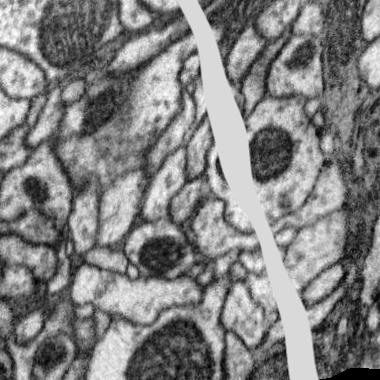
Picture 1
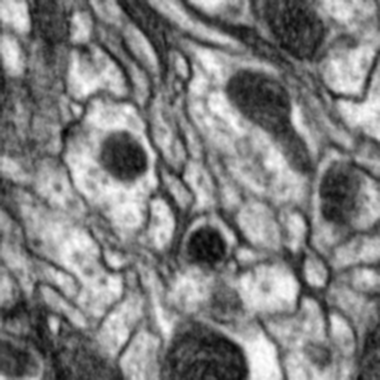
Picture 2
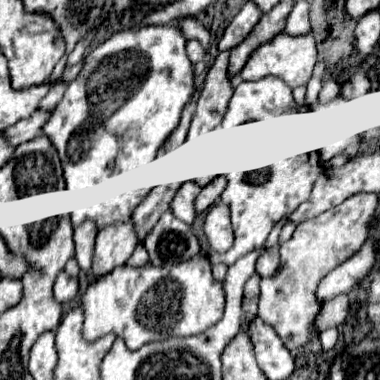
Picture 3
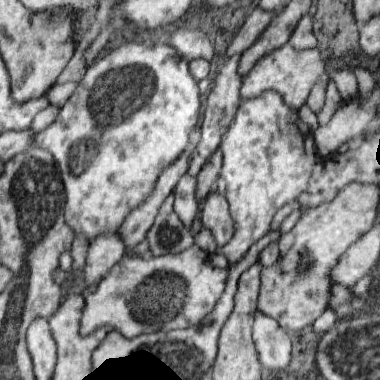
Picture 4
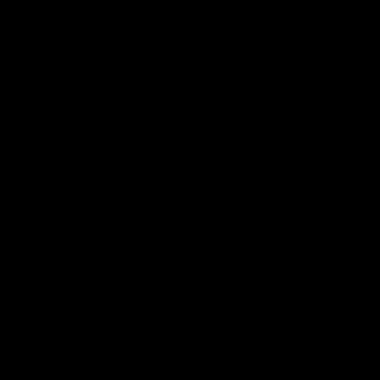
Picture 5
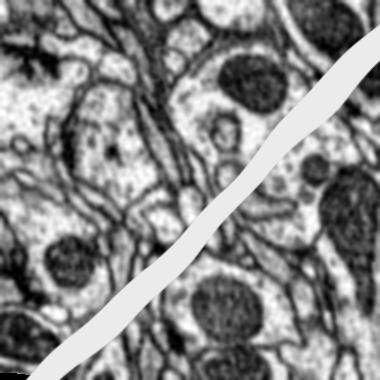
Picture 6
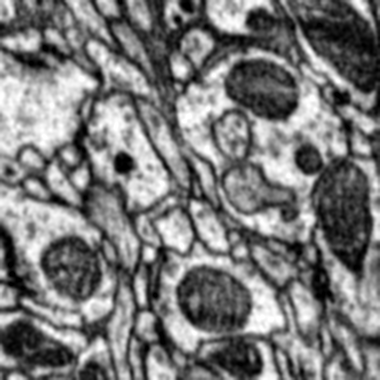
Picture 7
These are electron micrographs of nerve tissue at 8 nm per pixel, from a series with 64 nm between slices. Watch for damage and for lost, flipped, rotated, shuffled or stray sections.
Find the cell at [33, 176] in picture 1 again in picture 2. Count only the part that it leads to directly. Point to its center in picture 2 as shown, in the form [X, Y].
[342, 200]

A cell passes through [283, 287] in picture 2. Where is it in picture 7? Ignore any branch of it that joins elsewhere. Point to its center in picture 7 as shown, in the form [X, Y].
[205, 297]

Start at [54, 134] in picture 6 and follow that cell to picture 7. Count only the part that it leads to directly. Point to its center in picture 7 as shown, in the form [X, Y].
[54, 179]

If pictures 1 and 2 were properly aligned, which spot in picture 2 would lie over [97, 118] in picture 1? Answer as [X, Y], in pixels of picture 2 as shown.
[273, 115]

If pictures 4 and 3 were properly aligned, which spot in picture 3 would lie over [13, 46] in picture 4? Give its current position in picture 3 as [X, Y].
[10, 33]

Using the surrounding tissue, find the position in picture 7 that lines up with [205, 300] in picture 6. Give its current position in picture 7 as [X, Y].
[195, 290]

